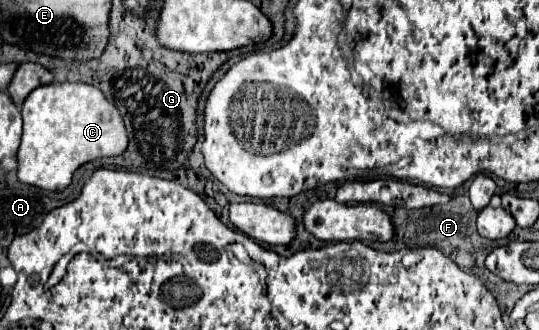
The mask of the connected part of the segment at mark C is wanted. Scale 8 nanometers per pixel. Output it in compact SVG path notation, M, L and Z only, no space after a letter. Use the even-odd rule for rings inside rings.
M51 82L35 88L23 102L23 138L17 150L17 178L43 190L63 190L71 184L73 172L89 160L119 156L127 148L127 132L117 108L103 92L85 82Z

